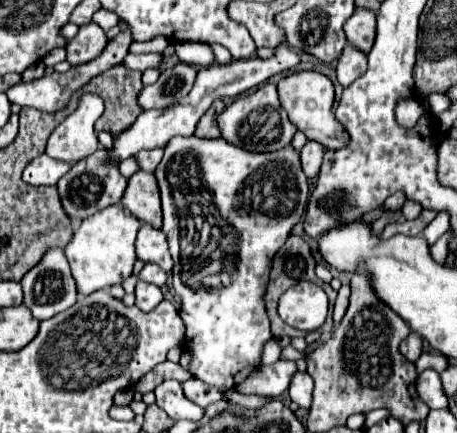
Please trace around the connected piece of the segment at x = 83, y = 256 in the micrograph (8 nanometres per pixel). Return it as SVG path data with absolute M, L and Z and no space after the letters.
M121 204L109 206L107 210L93 214L91 218L85 218L77 226L73 240L65 248L65 256L69 260L69 266L77 284L77 292L81 296L109 288L113 284L121 284L125 278L131 276L133 264L137 260L133 242L139 226L141 222L135 220L135 216L127 214Z

